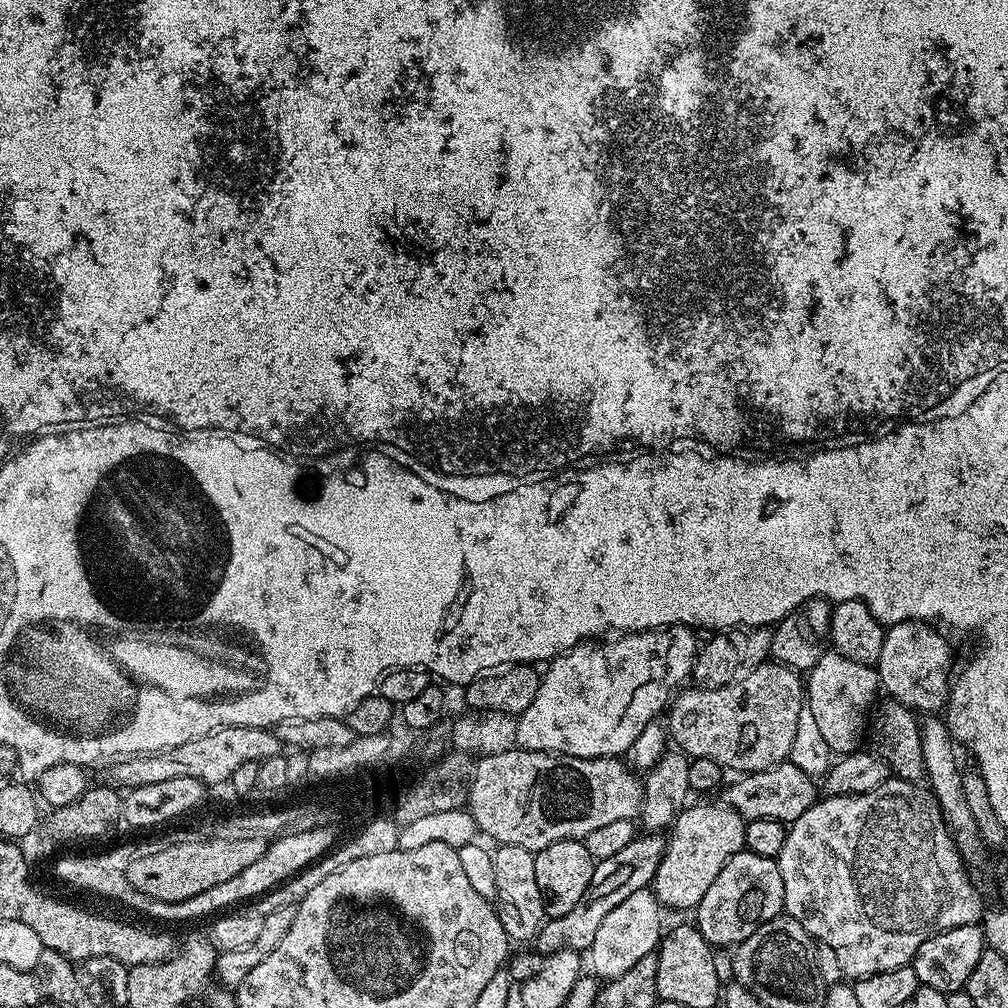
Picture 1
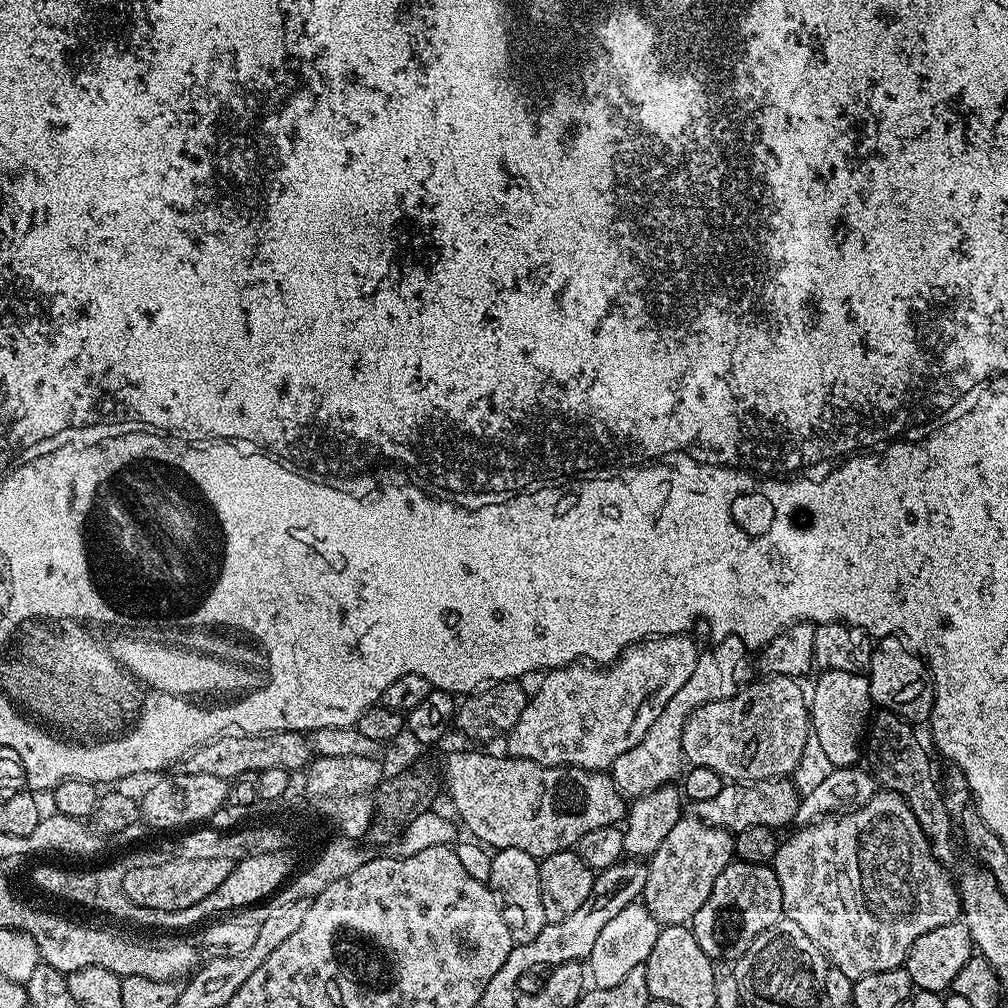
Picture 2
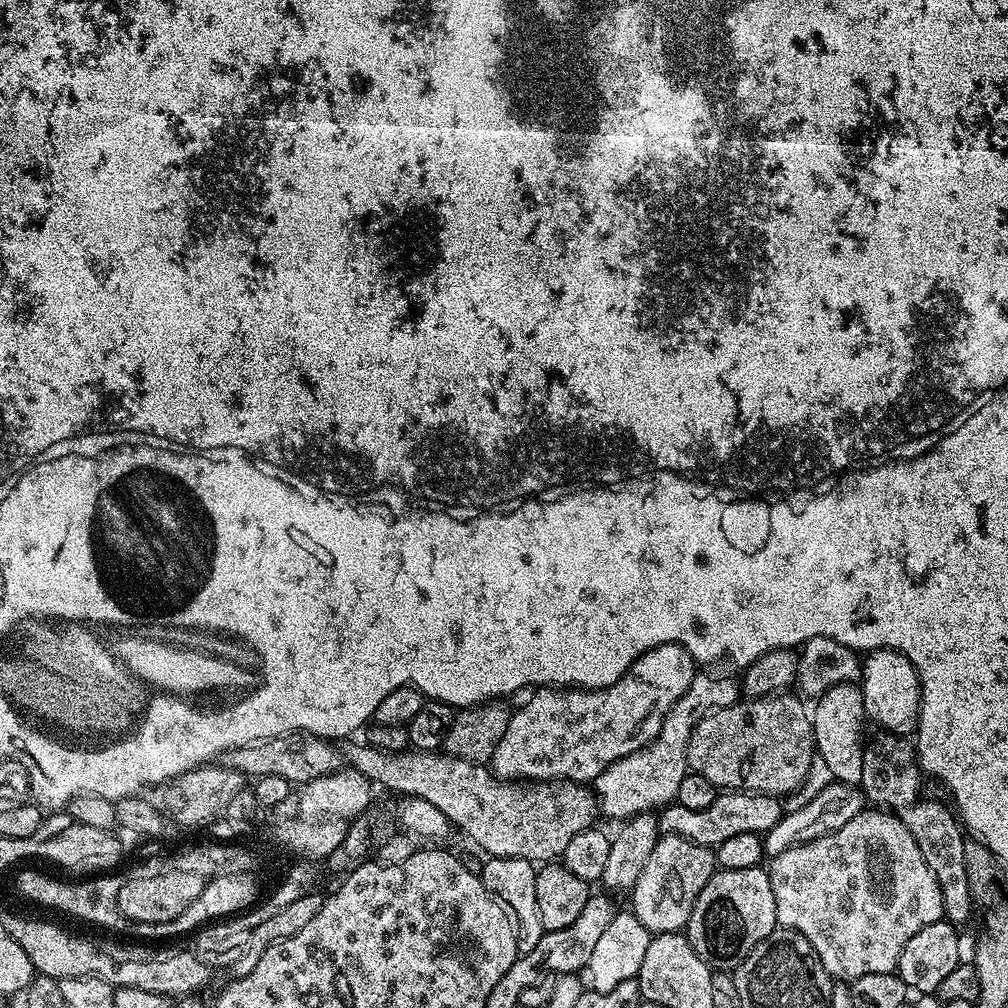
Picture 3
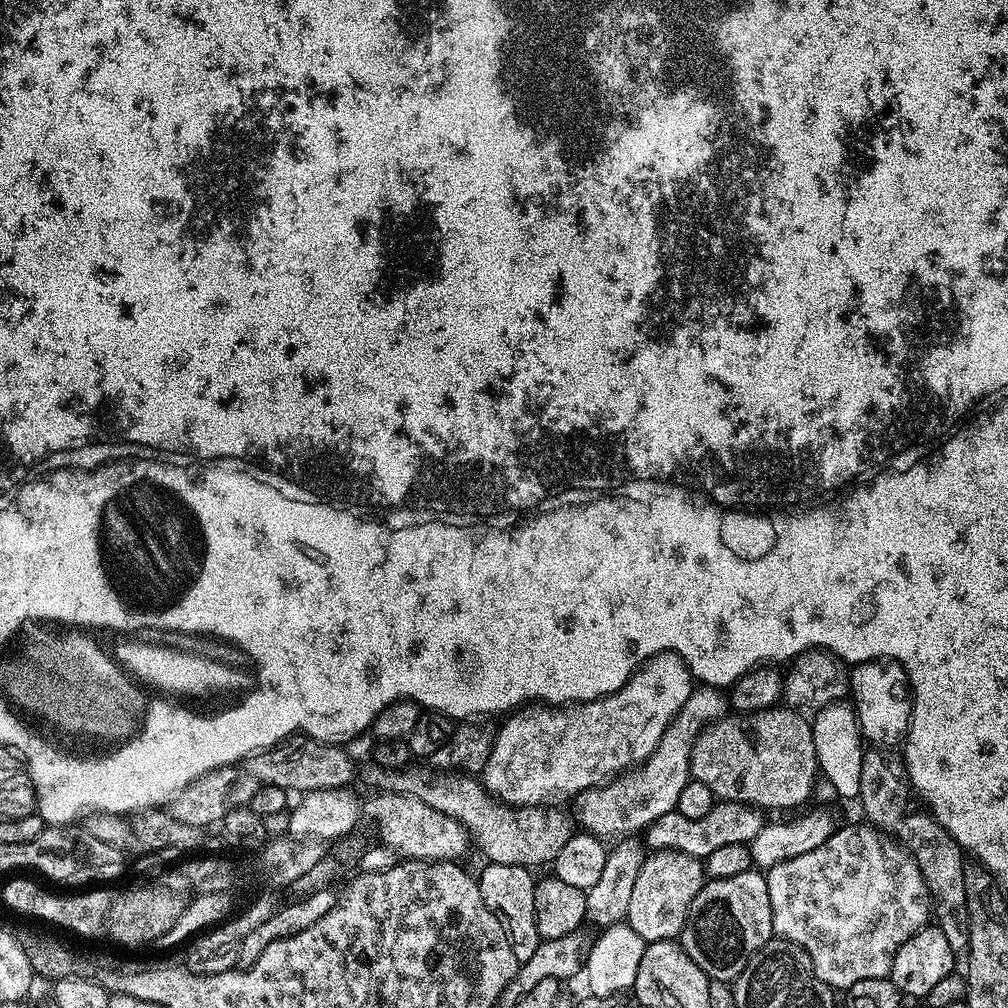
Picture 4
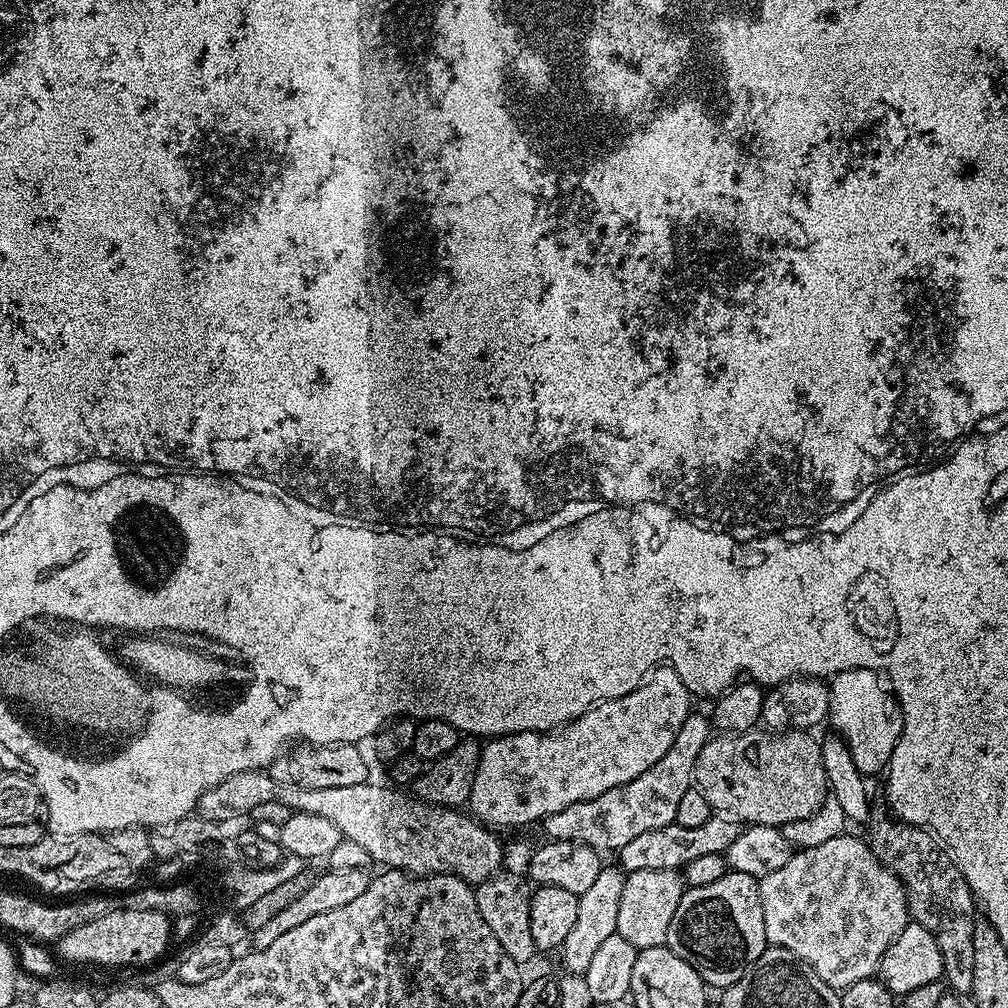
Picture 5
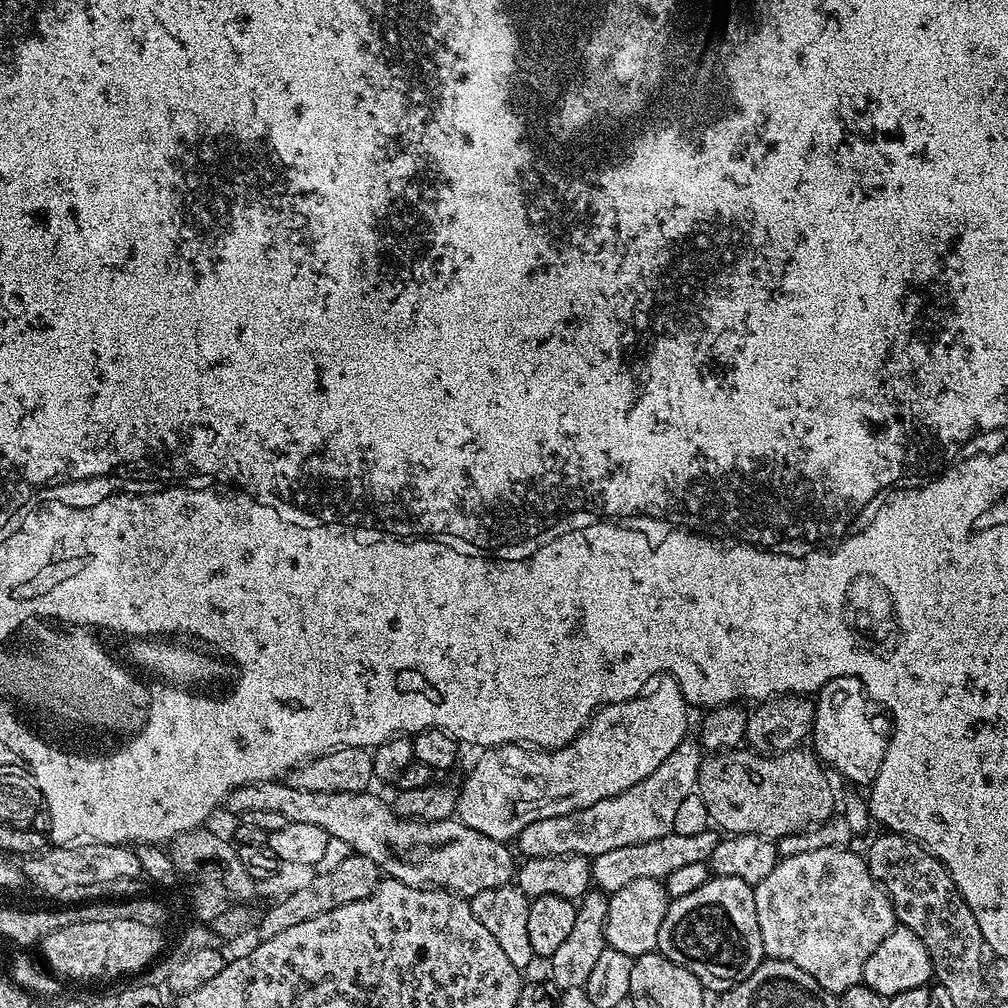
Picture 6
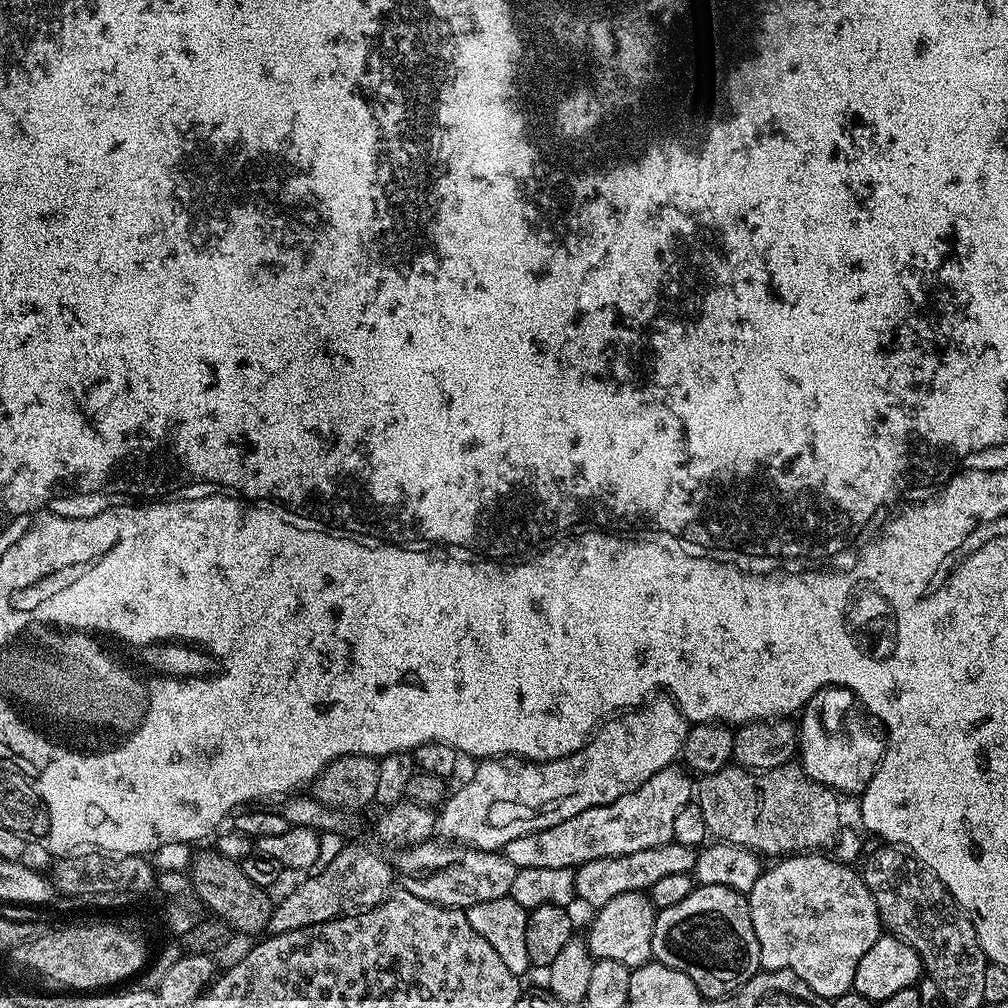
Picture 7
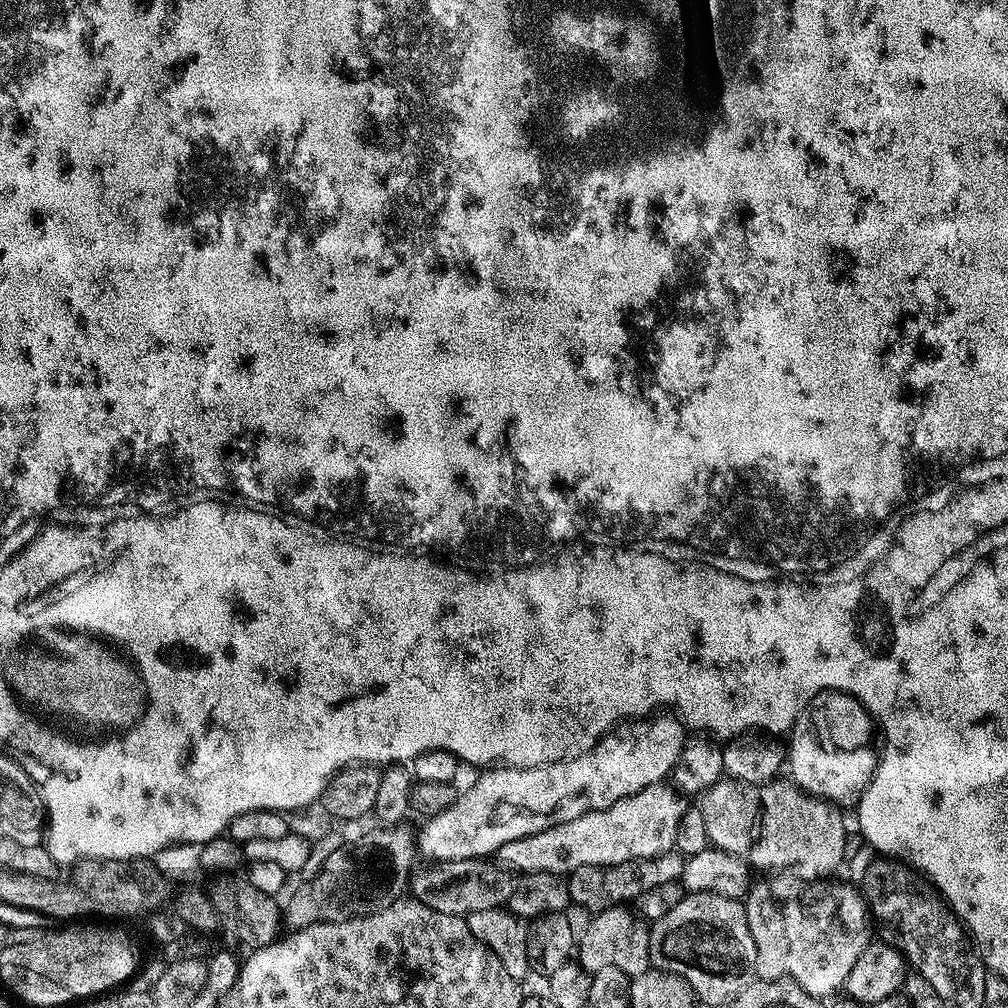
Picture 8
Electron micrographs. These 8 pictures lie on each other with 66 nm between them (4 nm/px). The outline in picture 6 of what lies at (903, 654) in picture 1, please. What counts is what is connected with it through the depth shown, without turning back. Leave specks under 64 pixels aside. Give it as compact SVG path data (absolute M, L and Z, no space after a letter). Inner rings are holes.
M853 676L834 678L820 687L814 703L816 713L812 719L810 740L816 743L816 755L829 769L837 768L846 779L864 786L871 785L888 749L889 733L885 725L883 728L878 721L872 720L873 709L868 693L864 691L864 683Z

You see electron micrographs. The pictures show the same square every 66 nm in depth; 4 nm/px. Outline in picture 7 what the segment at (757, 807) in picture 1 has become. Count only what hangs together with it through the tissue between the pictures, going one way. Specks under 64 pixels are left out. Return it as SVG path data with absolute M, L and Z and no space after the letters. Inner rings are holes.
M669 842L650 850L634 850L634 854L594 858L575 869L577 897L581 901L584 899L592 910L600 909L618 894L652 889L654 882L666 878L666 874L691 873L695 869L697 855L697 849Z

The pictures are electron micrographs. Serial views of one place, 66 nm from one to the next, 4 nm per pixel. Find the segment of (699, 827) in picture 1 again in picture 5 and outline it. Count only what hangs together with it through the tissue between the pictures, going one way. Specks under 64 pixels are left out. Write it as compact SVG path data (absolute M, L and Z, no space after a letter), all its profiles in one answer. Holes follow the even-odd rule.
M675 868L627 873L618 906L617 935L626 938L626 942L630 942L637 950L661 947L670 926L670 918L674 918L674 910L678 910L678 902L685 891L683 875Z

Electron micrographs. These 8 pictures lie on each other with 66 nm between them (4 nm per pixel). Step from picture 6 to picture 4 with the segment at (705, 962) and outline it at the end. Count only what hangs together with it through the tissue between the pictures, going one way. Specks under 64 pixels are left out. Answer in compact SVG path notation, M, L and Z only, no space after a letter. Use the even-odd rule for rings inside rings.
M749 870L742 874L734 874L734 878L708 880L701 886L698 894L690 902L678 943L686 954L690 954L690 958L694 958L694 966L705 972L709 981L735 982L742 970L746 970L753 954L762 946L766 946L773 936L767 875L760 870Z

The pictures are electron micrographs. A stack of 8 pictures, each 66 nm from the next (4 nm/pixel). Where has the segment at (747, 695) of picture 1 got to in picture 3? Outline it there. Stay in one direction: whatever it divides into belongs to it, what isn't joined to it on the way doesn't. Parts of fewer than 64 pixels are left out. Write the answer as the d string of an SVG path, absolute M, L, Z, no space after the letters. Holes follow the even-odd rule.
M773 694L741 699L728 708L719 708L703 716L694 726L688 743L688 767L710 778L717 790L763 792L765 796L783 798L802 787L813 756L817 755L809 709L799 695Z

